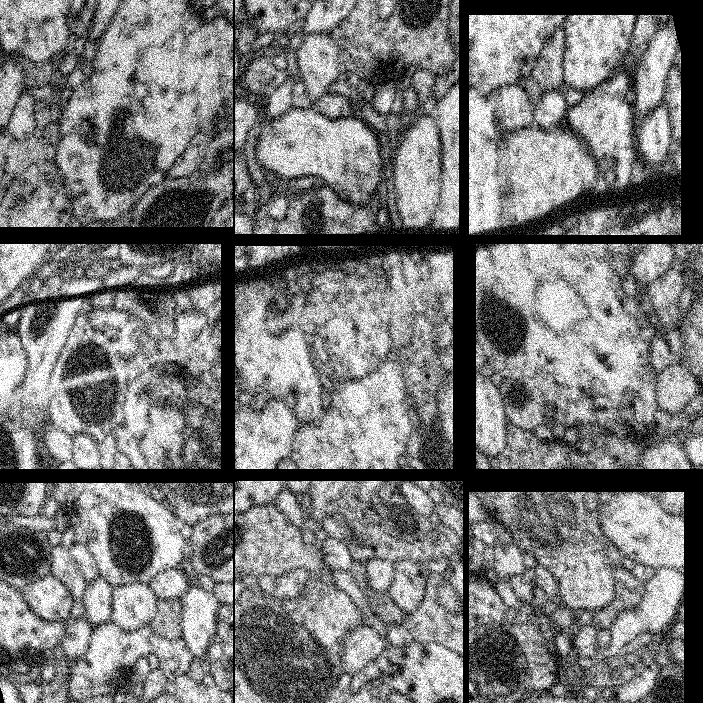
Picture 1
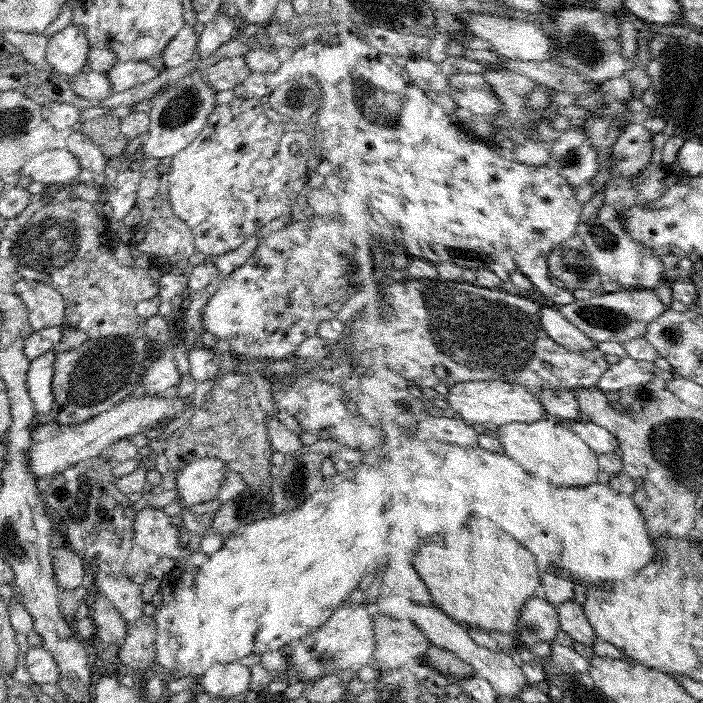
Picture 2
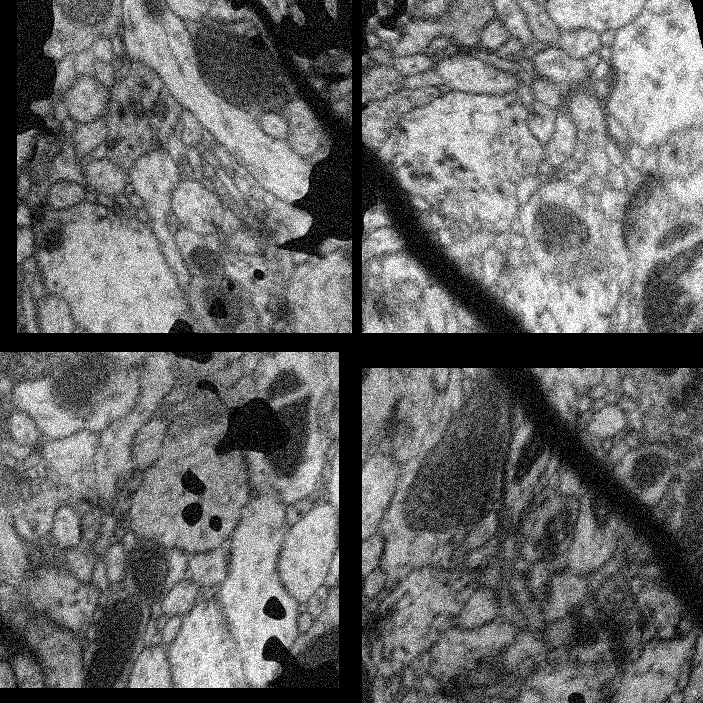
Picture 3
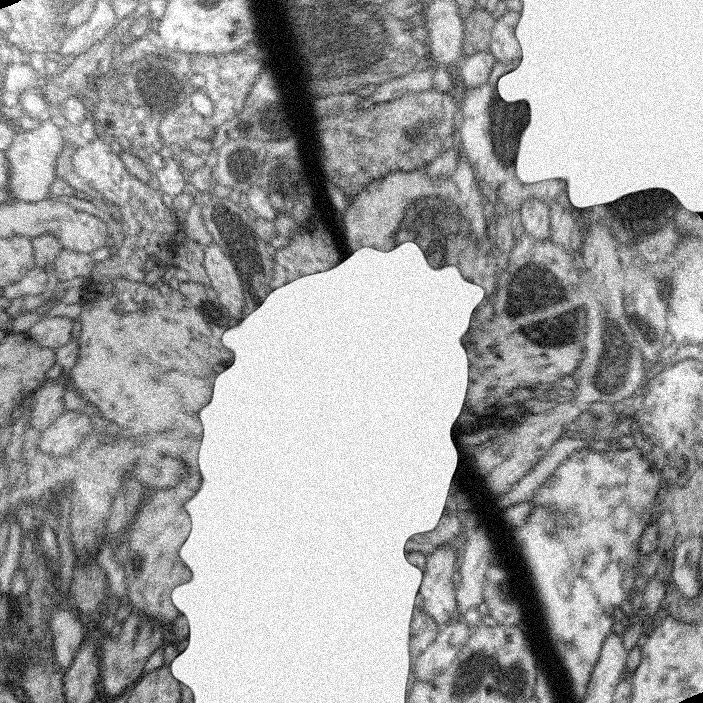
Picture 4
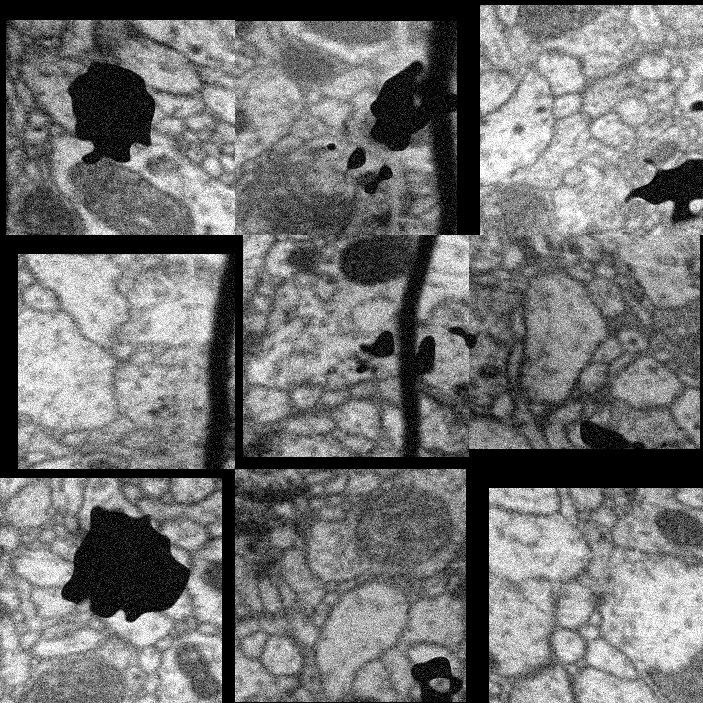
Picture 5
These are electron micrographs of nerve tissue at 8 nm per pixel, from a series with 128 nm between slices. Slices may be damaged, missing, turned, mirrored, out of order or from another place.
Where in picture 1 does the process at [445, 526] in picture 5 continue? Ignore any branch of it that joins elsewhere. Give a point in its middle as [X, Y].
[545, 507]

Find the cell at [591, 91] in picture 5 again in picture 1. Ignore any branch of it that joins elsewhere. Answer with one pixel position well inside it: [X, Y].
[383, 605]

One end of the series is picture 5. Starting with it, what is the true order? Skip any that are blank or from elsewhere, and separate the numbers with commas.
5, 1, 4, 2, 3

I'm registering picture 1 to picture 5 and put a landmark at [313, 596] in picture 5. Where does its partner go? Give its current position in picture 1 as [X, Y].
[634, 582]

